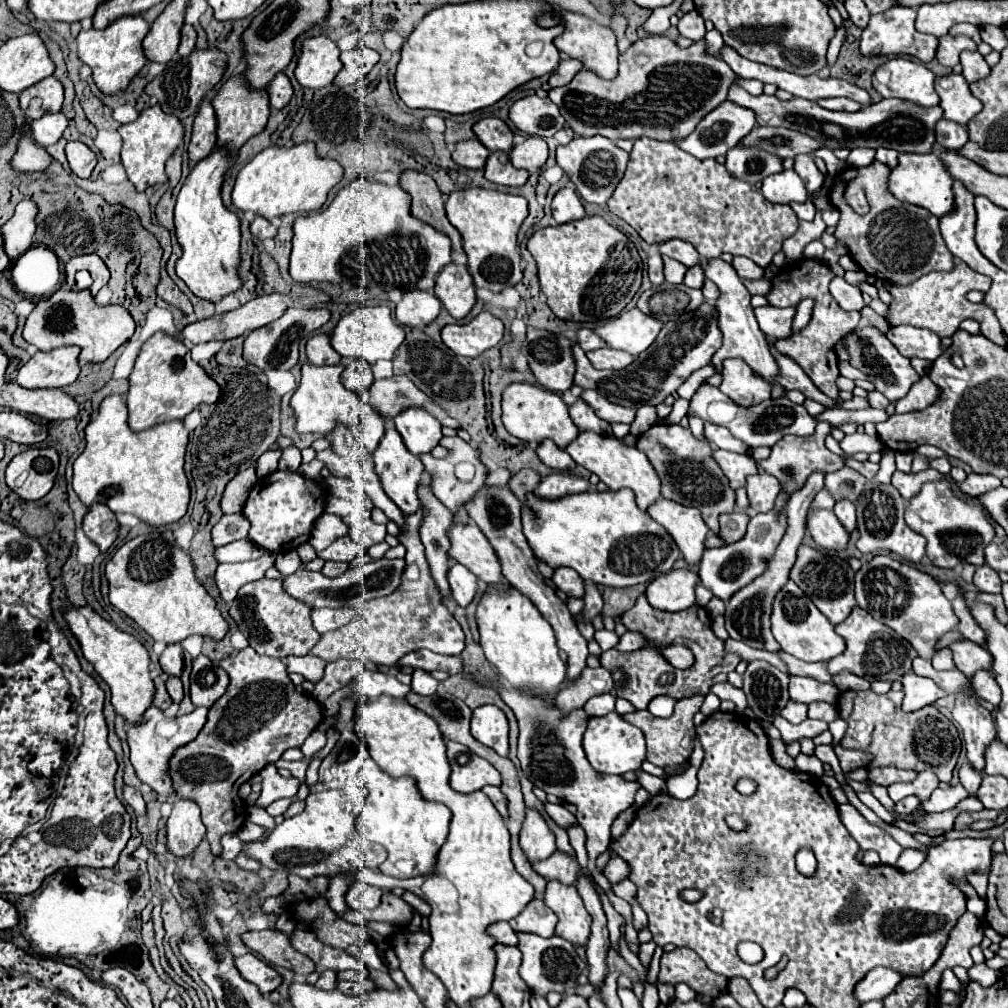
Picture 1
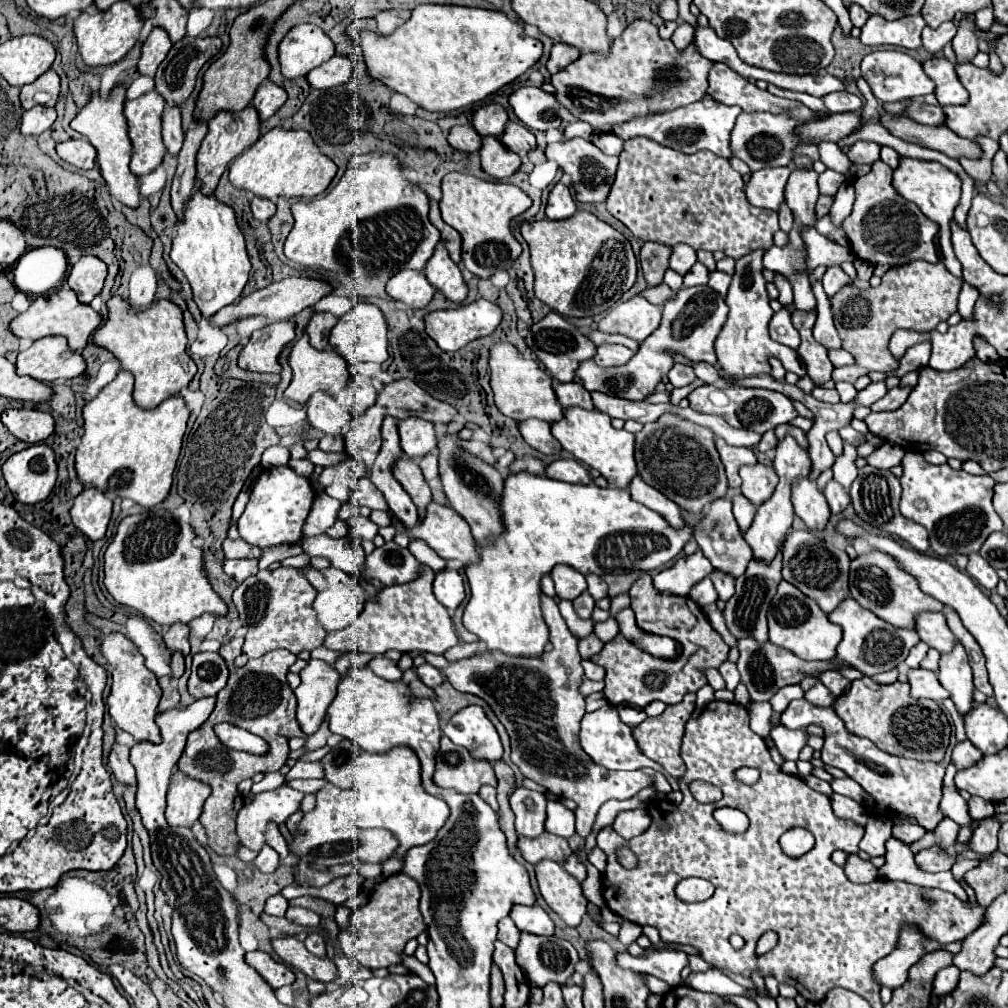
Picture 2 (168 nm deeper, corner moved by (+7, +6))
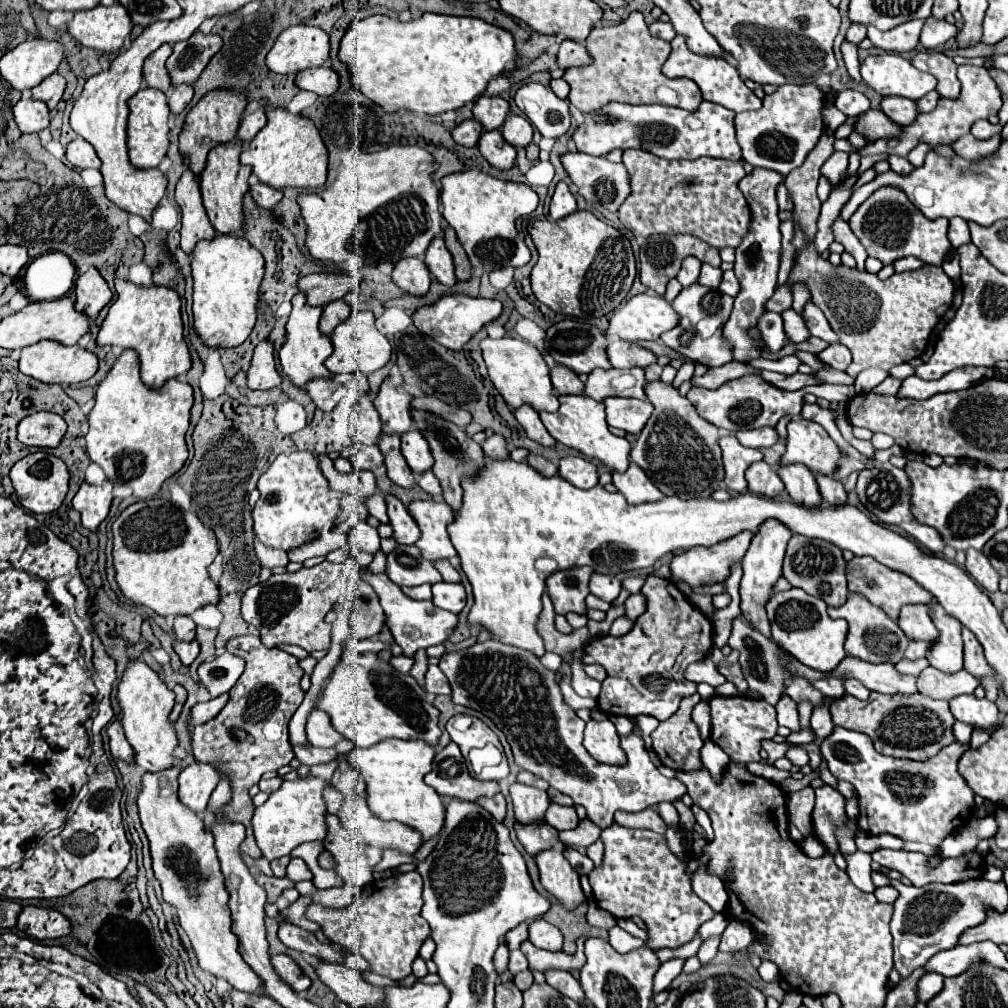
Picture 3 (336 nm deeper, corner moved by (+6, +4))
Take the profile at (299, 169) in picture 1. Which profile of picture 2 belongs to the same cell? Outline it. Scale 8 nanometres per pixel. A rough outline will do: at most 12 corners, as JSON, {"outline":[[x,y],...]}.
{"outline":[[278,127],[230,165],[230,183],[268,201],[316,197],[334,161],[308,131]]}

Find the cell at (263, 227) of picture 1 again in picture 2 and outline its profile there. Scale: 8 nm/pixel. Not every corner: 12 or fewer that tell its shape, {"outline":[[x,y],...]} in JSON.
{"outline":[[254,197],[250,201],[252,215],[266,223],[276,211],[268,199]]}

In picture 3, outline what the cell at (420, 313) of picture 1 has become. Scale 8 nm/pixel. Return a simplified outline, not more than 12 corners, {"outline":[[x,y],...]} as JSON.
{"outline":[[421,257],[395,263],[393,281],[411,295],[429,291]]}

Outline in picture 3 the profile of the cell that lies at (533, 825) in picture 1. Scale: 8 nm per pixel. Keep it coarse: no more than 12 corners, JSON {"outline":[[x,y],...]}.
{"outline":[[511,785],[515,819],[541,821],[551,803],[545,791]]}

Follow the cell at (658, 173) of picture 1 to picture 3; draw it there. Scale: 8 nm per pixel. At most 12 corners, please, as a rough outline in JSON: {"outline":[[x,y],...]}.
{"outline":[[623,151],[621,223],[737,247],[739,161]]}

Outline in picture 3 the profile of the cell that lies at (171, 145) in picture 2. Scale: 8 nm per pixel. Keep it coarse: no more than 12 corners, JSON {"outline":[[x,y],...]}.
{"outline":[[177,85],[169,97],[171,113],[181,113],[193,99],[193,85]]}

